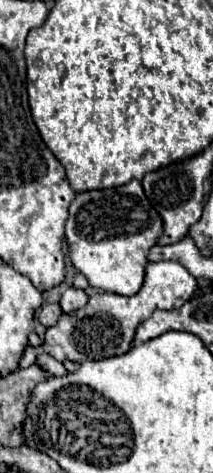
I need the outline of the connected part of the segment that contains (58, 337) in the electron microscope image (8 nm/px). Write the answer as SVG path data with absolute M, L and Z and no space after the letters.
M159 261L159 263L147 263L145 269L145 281L139 293L131 297L115 295L115 293L97 293L89 297L89 303L69 315L61 315L57 325L49 327L45 333L45 343L41 347L27 347L25 355L19 361L17 369L27 369L33 365L35 357L39 353L49 353L57 361L71 359L75 363L93 361L93 359L105 359L123 355L131 349L131 341L135 335L135 329L139 323L151 317L151 313L157 309L179 309L183 303L191 299L191 295L197 289L195 277L177 261Z

